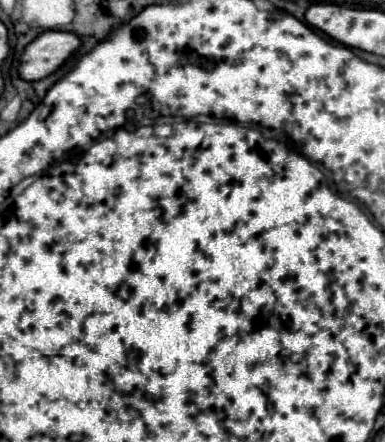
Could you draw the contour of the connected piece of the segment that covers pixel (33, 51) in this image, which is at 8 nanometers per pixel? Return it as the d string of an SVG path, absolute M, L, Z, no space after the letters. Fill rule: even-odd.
M48 30L42 32L36 40L26 44L22 56L18 74L22 80L42 80L48 74L56 72L64 60L68 60L76 48L80 46L80 40L76 34L60 32L60 30Z

